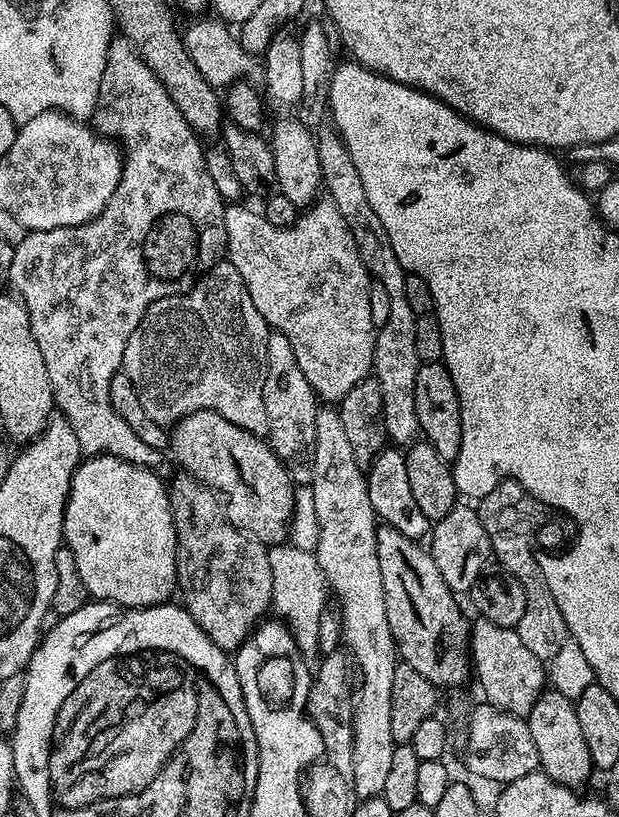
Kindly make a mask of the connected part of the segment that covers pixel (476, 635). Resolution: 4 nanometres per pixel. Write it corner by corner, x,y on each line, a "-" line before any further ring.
483,618
477,619
477,621
477,624
473,623
470,628
470,664
474,669
474,680
476,676
481,690
484,691
483,699
506,714
528,717
534,702
546,688
545,661
534,658
533,652
523,644
522,638
518,638
516,629
494,626
494,622

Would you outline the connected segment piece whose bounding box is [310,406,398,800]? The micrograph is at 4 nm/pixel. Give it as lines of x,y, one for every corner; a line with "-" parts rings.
320,406
316,410
310,486
314,490
314,507
318,514
316,561
331,595
340,603
338,613
343,628
343,647
351,663
360,667
360,676
364,679
352,700
354,774
350,787
360,800
369,800
371,796
383,793
397,746
394,734
390,734
390,690
394,690
398,653
390,634
390,622
386,622
386,594
382,590
382,570
376,553
378,521
374,506
370,506
366,472
354,458
342,418
332,406

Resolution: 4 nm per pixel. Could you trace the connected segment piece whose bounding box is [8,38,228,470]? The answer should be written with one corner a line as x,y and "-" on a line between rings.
116,38
113,39
112,45
108,47
106,70
102,74
102,82
98,90
98,102
96,103
96,109
92,111
90,120
96,132
111,141
115,141
122,149
123,168
117,189
114,190
110,200
106,202
105,208
96,217
84,224
74,225
71,228
46,229
41,232
29,231
14,250
14,263
10,265
8,284
11,291
22,301
30,314
30,330
34,334
34,342
38,342
38,350
42,350
42,362
46,362
46,374
50,374
50,386
52,387
52,398
55,407
58,409
59,415
63,416
74,430
81,453
88,458
93,456
117,456
131,464
156,470
159,469
160,456
162,456
161,449
146,446
146,442
142,442
142,438
138,438
138,434
134,434
134,430
130,430
130,426
126,426
123,418
116,413
110,402
110,382
114,378
114,374
121,371
126,342
130,342
130,334
134,334
138,322
144,317
144,311
162,298
177,295
189,283
188,271
191,270
192,263
195,260
200,260
201,269
207,270
225,255
228,246
226,226
224,225
226,201
220,196
206,168
206,162
204,161
206,148
204,144
200,145
202,143
201,137
189,126
186,118
182,118
182,112
178,110
174,98
170,98
166,86
162,86
162,82
156,77
154,70
150,70
150,66
146,66
146,62
136,53
136,47
129,40

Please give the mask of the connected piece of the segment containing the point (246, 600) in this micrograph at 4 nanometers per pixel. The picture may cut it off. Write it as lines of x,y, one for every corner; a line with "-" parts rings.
192,480
190,486
192,486
196,493
193,494
192,501
189,504
184,501
184,496
180,492
173,491
170,496
174,530
176,531
176,582
178,592
179,595
184,595
184,600
182,599
183,607
188,609
189,614
194,618
194,622
198,622
198,626
202,626
202,630
208,635
210,642
214,642
214,646
218,646
223,652
232,654
235,653
237,648
241,648
248,641
248,637
256,631
261,621
269,615
272,606
272,591
274,590
274,577
270,574
269,545
258,542
252,536
248,536
242,530
235,528
230,522
230,518
224,512
221,497
217,496
212,489
204,487
204,483
200,480

